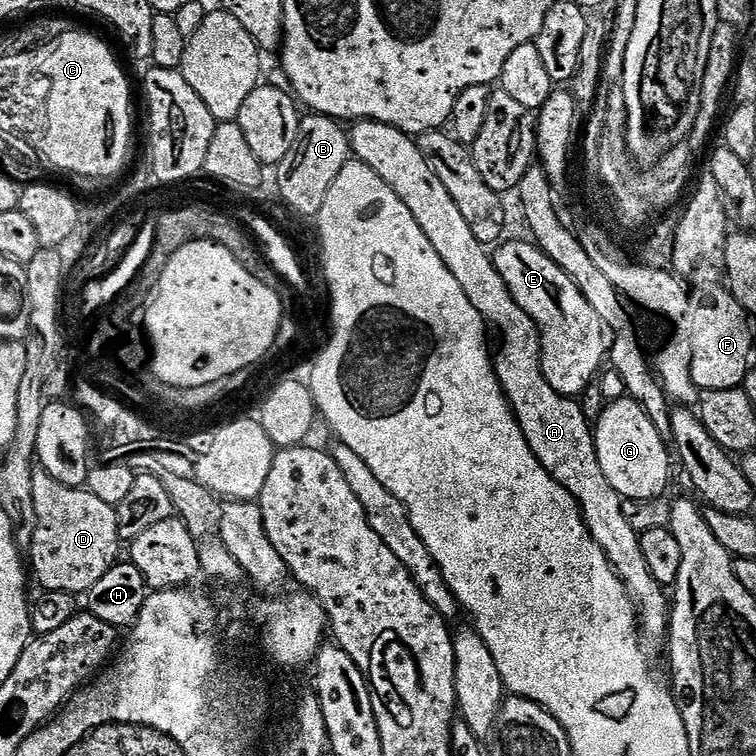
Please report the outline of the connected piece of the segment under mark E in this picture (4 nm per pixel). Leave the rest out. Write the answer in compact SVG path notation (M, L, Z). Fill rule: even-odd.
M507 240L495 249L496 269L502 274L502 282L506 282L510 294L514 294L518 306L522 306L538 326L540 361L546 382L550 382L558 394L579 397L579 392L586 391L588 383L597 379L602 368L600 363L604 364L609 355L610 340L604 322L574 280L543 249L528 240L528 244L524 240Z

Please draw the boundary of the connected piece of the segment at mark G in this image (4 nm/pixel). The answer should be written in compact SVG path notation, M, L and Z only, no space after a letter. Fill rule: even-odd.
M625 398L605 403L603 407L604 413L594 420L596 449L598 462L602 462L602 474L606 474L610 486L614 486L614 490L618 490L624 500L661 499L667 493L664 491L672 476L672 464L674 468L666 440L659 436L646 410L638 401Z

